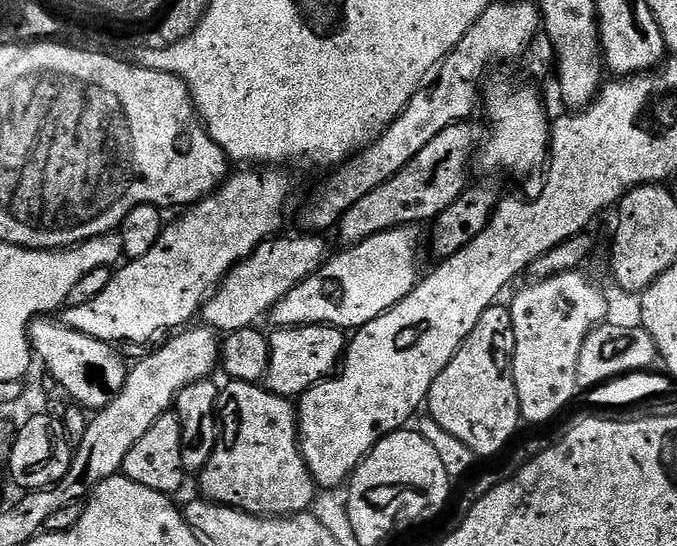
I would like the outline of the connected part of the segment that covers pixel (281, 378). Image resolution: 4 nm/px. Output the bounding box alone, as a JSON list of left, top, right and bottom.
[266,324,346,398]

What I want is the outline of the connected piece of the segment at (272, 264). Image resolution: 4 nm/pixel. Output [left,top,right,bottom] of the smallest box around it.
[202,234,329,334]

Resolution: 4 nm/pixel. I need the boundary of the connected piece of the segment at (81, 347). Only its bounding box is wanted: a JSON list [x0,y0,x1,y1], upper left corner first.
[28,318,129,410]

